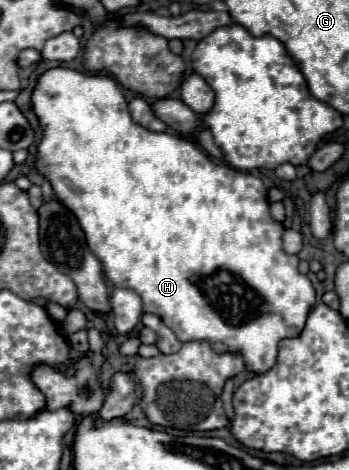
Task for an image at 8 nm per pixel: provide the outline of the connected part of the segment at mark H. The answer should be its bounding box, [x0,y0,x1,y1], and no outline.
[32,68,316,374]

